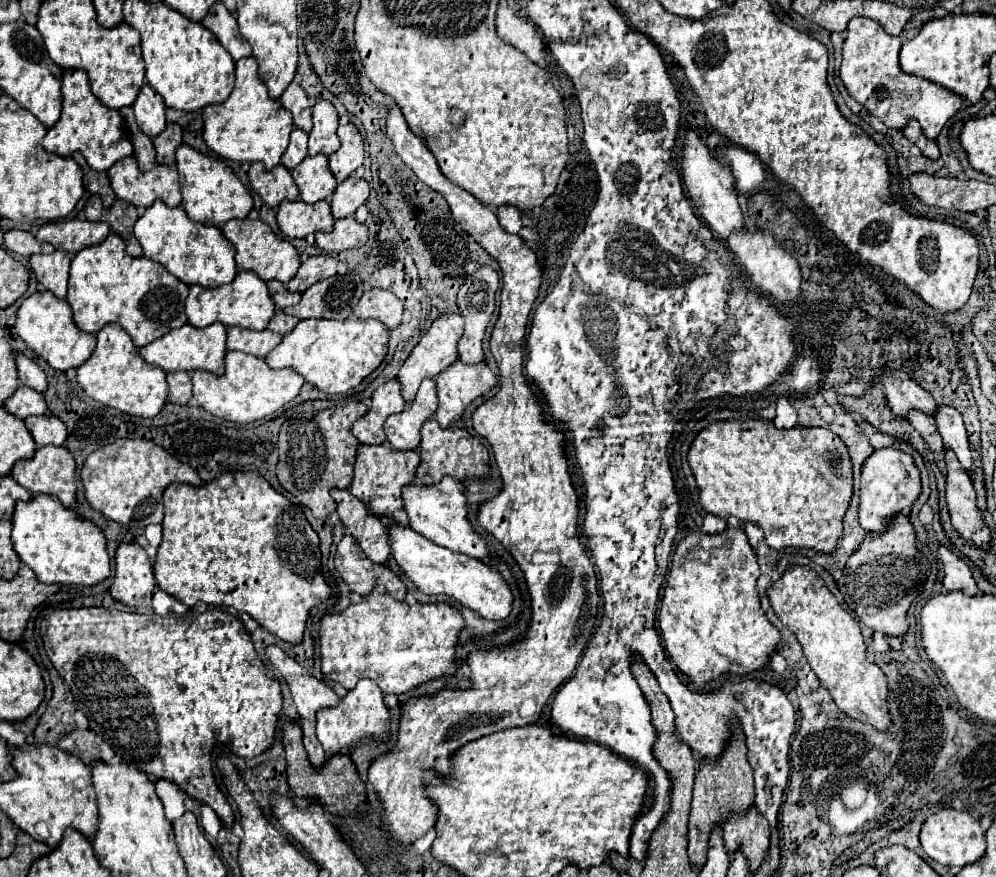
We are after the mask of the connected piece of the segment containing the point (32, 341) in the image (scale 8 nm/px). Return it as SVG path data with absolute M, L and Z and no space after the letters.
M37 292L23 300L19 312L17 312L17 322L15 322L15 332L23 338L23 342L37 354L41 356L51 368L67 372L69 368L79 368L83 360L91 356L95 350L95 336L81 332L73 324L73 312L69 304L55 294L47 292Z

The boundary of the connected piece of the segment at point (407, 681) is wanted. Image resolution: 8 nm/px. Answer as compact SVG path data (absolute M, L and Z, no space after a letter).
M375 588L375 590L373 590L369 596L365 596L359 604L351 604L343 614L339 614L339 616L323 616L321 628L319 628L319 634L321 634L321 670L323 670L323 674L325 674L327 678L331 678L333 682L339 682L339 684L345 686L347 690L353 690L355 684L357 684L361 678L369 678L369 680L375 680L375 682L377 682L377 686L381 688L383 694L395 694L395 696L399 696L399 694L405 694L405 692L409 692L409 690L413 690L413 688L417 688L417 686L421 686L421 684L425 684L425 682L437 680L437 678L441 678L441 676L453 676L453 674L457 672L455 646L457 646L457 640L459 640L459 634L461 634L463 628L465 628L465 620L463 620L463 616L461 616L461 612L459 612L457 608L445 604L445 602L441 602L441 604L415 604L415 606L409 606L407 602L399 602L399 600L395 600L393 596L383 594L383 592L379 592L379 588Z

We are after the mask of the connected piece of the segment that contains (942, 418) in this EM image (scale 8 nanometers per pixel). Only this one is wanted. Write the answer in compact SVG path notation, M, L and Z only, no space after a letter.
M941 406L939 408L939 416L935 416L937 426L939 426L939 434L943 438L943 444L947 450L953 450L961 462L961 466L971 472L973 460L971 460L971 450L969 450L969 440L965 434L965 426L963 426L963 418L961 414L951 408L951 406Z

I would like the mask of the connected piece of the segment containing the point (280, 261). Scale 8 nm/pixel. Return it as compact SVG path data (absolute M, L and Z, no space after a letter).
M231 220L223 226L223 234L225 238L235 246L237 254L237 270L253 270L261 280L279 280L279 282L289 282L295 274L297 268L301 266L301 256L299 252L293 248L293 244L285 238L277 238L271 228L261 222L261 220Z

